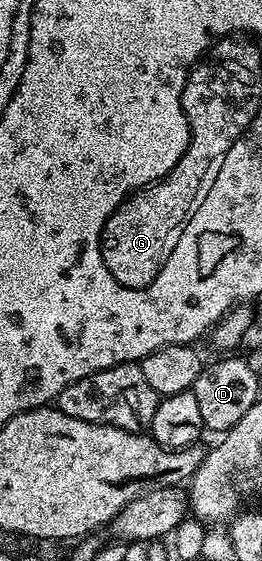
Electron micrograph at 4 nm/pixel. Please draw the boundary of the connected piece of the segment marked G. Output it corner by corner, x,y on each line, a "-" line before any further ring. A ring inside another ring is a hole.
177,163
165,179
129,201
111,219
105,233
105,257
123,281
123,291
153,291
153,283
161,283
161,275
169,275
169,259
177,259
177,243
185,243
185,227
193,227
193,219
201,219
201,203
209,203
209,195
217,195
217,179
225,179
225,163

